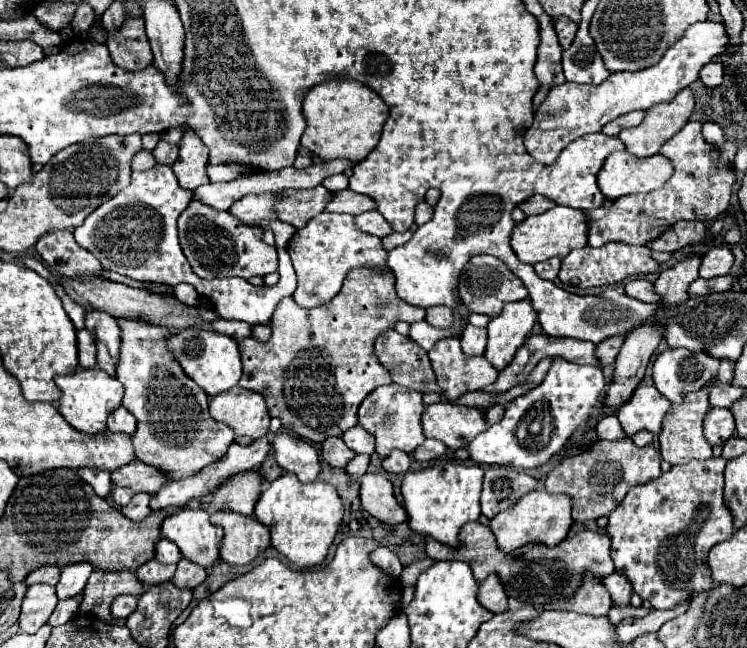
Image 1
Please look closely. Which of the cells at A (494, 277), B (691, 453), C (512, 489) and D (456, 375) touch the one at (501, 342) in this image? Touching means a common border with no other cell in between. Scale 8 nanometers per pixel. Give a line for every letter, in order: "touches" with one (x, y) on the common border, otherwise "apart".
A: touches (505, 304)
B: apart
C: apart
D: touches (490, 363)

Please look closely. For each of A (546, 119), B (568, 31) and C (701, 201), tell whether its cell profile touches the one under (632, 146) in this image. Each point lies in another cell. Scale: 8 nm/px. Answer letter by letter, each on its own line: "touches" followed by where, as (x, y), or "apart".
A: touches (669, 100)
B: apart
C: touches (672, 136)

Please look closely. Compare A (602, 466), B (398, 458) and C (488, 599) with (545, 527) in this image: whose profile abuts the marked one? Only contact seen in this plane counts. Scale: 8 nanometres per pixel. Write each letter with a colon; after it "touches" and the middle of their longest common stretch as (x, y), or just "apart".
A: touches (561, 494)
B: apart
C: apart

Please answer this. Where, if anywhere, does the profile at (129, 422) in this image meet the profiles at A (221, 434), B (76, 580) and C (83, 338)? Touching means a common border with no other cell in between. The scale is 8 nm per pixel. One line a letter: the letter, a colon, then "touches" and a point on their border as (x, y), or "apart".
A: touches (134, 418)
B: apart
C: apart

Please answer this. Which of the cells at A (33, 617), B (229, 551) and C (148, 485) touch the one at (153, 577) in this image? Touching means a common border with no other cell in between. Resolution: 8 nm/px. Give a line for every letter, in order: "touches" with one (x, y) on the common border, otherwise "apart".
A: apart
B: apart
C: apart

